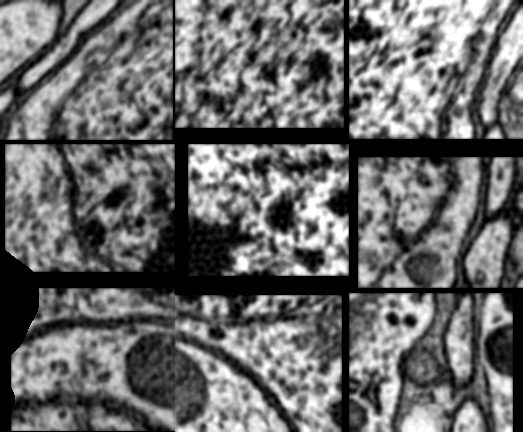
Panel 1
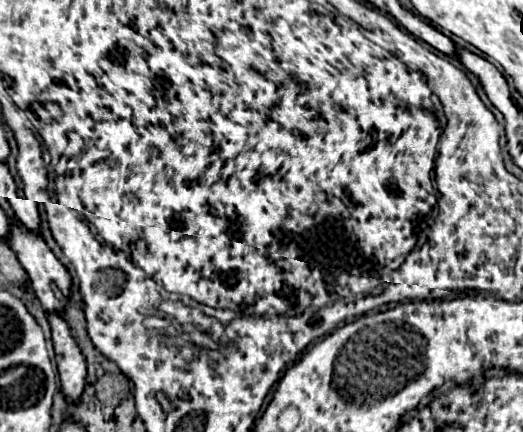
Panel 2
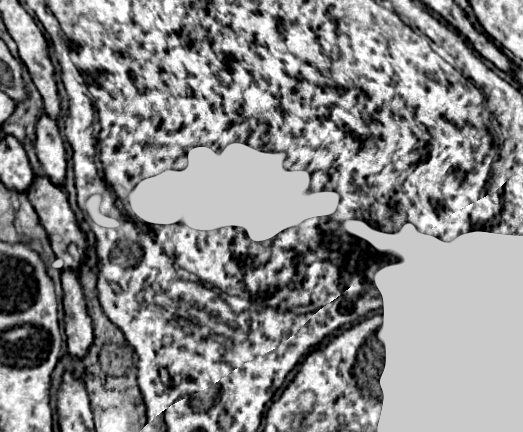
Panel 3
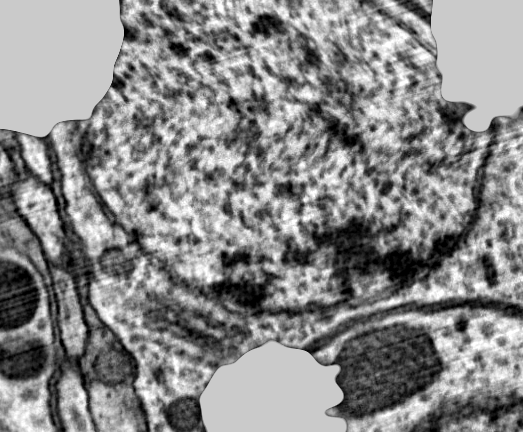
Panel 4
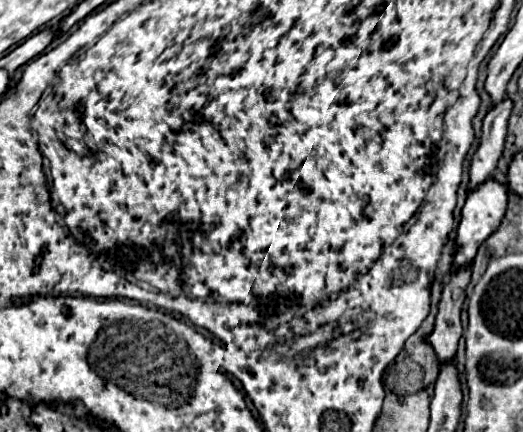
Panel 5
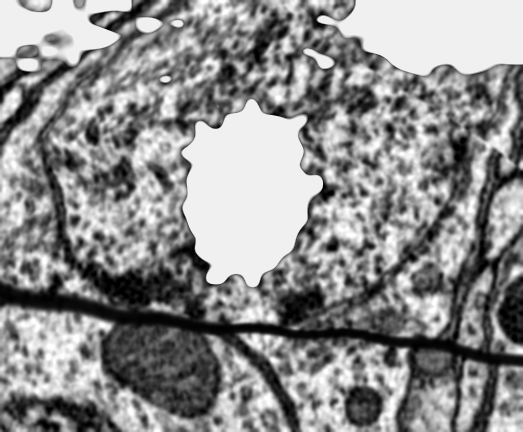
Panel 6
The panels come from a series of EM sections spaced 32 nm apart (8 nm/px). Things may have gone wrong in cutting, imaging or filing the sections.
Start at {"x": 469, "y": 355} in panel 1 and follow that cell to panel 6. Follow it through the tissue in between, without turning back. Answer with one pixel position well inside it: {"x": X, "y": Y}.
{"x": 469, "y": 338}

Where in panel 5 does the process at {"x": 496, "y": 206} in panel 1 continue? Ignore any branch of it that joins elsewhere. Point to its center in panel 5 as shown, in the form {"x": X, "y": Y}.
{"x": 493, "y": 134}

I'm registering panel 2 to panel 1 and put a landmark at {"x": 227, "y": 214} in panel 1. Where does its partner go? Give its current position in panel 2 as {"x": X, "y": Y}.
{"x": 291, "y": 217}

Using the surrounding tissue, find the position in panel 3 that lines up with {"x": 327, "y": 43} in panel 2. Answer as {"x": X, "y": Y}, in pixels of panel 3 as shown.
{"x": 392, "y": 50}

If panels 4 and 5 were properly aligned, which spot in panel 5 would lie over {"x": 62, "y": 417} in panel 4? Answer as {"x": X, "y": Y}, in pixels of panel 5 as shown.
{"x": 455, "y": 427}

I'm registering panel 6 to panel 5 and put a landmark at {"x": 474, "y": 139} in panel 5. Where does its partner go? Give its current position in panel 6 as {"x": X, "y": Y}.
{"x": 512, "y": 150}

